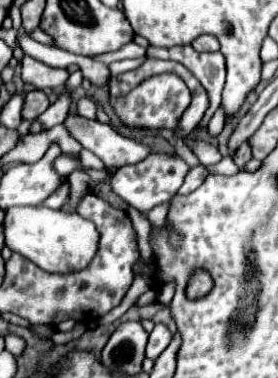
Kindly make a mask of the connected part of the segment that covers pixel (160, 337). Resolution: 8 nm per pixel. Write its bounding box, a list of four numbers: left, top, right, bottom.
[147,325,171,359]

